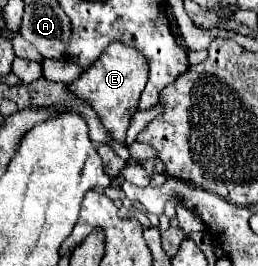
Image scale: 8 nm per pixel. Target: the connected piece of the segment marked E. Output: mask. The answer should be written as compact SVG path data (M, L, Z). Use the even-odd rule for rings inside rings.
M113 42L111 46L107 46L107 50L99 56L99 60L89 70L85 70L75 82L69 84L69 90L75 96L91 102L103 126L107 128L109 136L113 136L117 142L125 142L129 120L135 112L135 106L139 104L139 96L147 82L147 72L149 72L147 58L143 58L139 50L127 46L125 42Z

